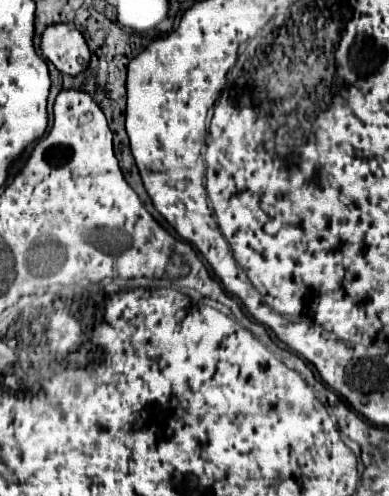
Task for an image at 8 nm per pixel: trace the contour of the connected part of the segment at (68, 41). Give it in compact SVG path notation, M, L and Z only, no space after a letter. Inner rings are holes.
M51 24L41 34L43 56L61 74L79 74L89 66L89 48L81 32L67 24Z

